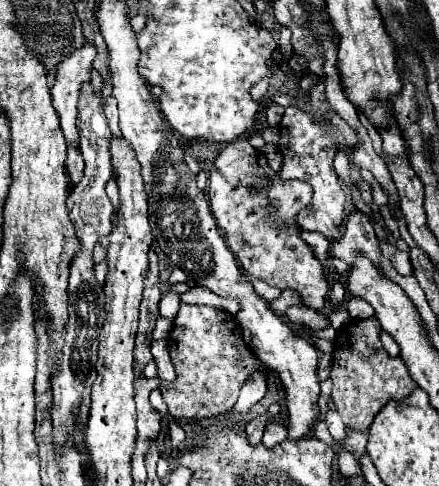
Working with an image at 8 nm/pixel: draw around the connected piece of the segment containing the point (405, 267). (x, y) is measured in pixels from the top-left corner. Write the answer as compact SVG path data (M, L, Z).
M398 250L398 252L392 256L392 266L394 266L396 272L402 274L402 276L410 276L410 274L412 274L412 264L410 264L408 252L400 252L400 250Z

